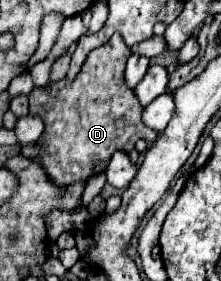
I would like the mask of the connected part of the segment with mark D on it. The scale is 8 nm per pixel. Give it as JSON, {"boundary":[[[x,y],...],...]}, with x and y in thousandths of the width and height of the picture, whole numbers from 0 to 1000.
{"boundary":[[[511,125],[493,153],[439,167],[403,189],[385,231],[367,238],[339,288],[249,288],[213,310],[158,310],[131,331],[131,388],[149,409],[176,409],[204,431],[204,473],[158,516],[95,523],[95,544],[131,566],[167,566],[176,587],[204,601],[213,630],[258,658],[321,658],[321,651],[385,651],[403,630],[466,616],[511,559],[520,537],[602,534],[611,509],[647,495],[670,509],[697,505],[715,473],[656,448],[638,427],[647,381],[611,345],[602,324],[566,295],[566,224],[593,196],[584,167],[548,139],[548,125]]]}

